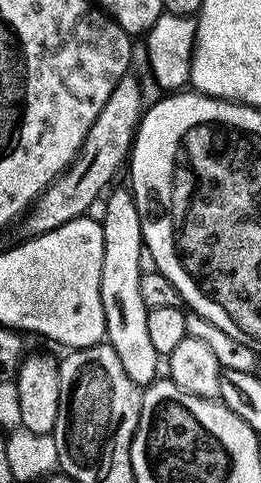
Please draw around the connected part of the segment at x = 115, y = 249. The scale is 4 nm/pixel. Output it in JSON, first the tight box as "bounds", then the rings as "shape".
{"bounds":[100,187,161,388],"shape":[[[114,187],[106,197],[105,214],[101,216],[103,228],[103,266],[101,270],[100,292],[105,310],[106,339],[123,363],[128,377],[142,388],[156,380],[161,357],[152,345],[148,335],[148,308],[143,302],[139,287],[141,270],[139,258],[145,255],[142,238],[142,223],[139,222],[138,208],[133,193],[128,188]]]}

